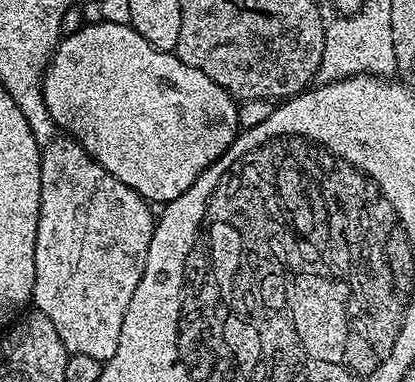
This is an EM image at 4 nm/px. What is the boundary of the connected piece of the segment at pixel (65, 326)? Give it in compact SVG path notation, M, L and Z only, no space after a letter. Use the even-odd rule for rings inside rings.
M66 134L56 135L49 146L41 149L41 210L37 222L37 242L35 243L35 285L31 291L34 307L49 322L53 322L53 330L57 330L57 338L65 346L70 355L89 354L89 358L97 358L106 362L117 354L117 338L121 338L121 322L125 322L125 310L129 310L129 298L133 298L133 290L137 290L137 282L141 282L141 274L145 270L145 258L149 254L149 242L153 238L156 217L151 216L152 205L137 195L132 188L125 186L109 170L105 170L87 151Z

